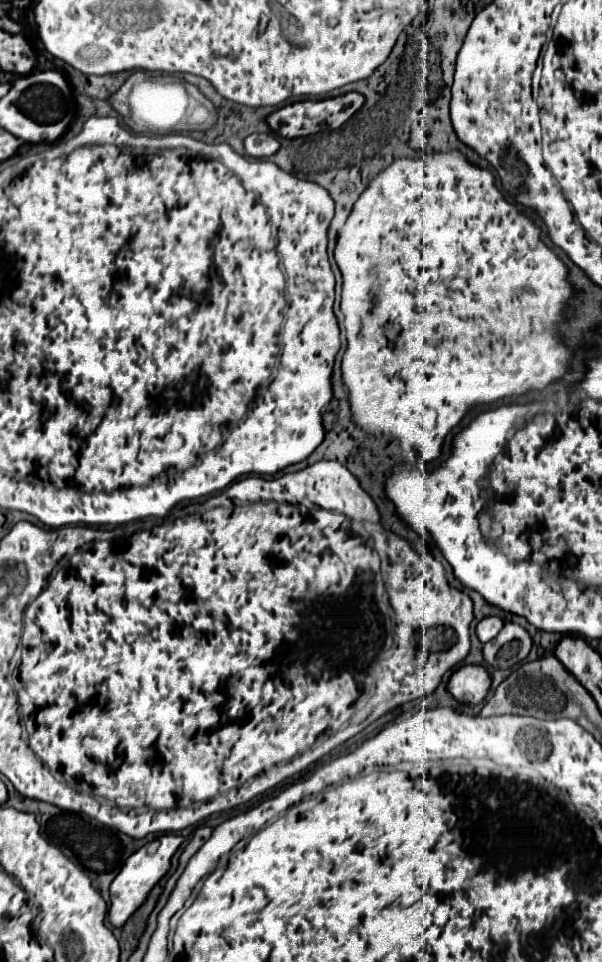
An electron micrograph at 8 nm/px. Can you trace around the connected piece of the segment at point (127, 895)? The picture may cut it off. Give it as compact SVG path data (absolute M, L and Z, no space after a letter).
M159 835L157 839L145 843L139 851L135 851L119 871L119 875L111 883L111 907L109 907L109 921L113 927L123 927L125 921L145 903L151 889L165 877L171 867L171 857L183 843L181 835Z

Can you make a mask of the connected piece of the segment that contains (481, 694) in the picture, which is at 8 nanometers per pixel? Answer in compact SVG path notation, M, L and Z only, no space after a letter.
M465 665L449 679L449 693L459 703L477 705L485 699L491 685L489 673L481 665Z

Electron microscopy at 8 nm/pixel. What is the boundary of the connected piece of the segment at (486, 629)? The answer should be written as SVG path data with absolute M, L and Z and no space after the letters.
M485 617L477 625L477 637L479 637L479 641L487 643L487 641L495 639L495 635L501 631L501 627L503 627L503 621L499 617Z

